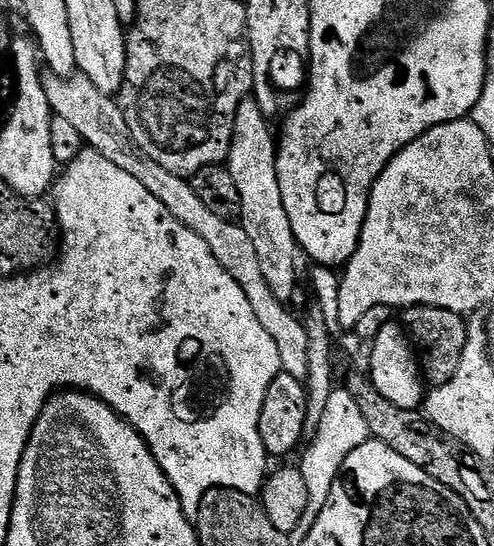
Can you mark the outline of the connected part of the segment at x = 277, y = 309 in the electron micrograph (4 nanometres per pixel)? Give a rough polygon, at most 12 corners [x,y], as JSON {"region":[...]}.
{"region":[[83,75],[42,80],[53,114],[206,239],[304,382],[303,320],[274,299],[244,228],[136,146],[119,104]]}

